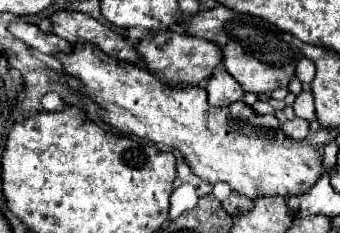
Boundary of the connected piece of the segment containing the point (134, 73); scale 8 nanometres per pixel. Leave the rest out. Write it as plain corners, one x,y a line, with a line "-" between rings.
78,43
74,45
72,55
56,57
64,63
70,75
82,81
82,95
90,95
102,107
100,115
106,119
106,123
124,133
134,133
136,137
178,149
186,157
190,169
210,185
226,181
234,191
250,199
256,199
260,195
288,197
302,193
304,187
314,185
324,173
320,151
314,151
306,141
292,141
282,133
282,127
274,115
258,115
244,101
236,101
228,107
210,107
204,87
166,85
156,79
146,67
114,59
90,43

